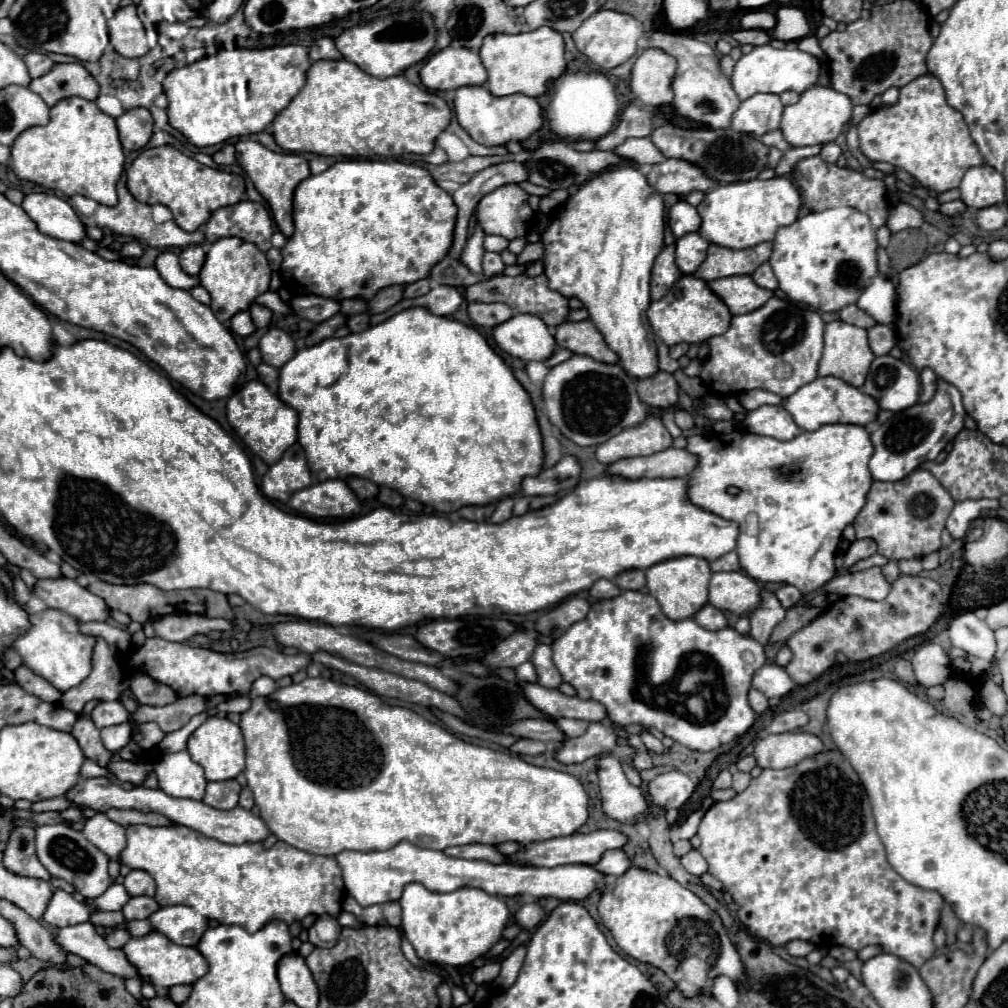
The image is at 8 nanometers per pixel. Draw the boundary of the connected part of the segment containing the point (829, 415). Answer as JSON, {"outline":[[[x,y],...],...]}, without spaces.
{"outline":[[[816,377],[812,383],[800,387],[794,395],[786,397],[784,409],[794,417],[796,425],[804,431],[814,431],[828,423],[852,423],[852,425],[870,425],[878,417],[878,401],[866,397],[862,389],[848,385],[838,377]]]}

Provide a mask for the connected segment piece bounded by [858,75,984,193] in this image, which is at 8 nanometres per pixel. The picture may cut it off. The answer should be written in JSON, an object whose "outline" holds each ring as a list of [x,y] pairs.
{"outline":[[[932,75],[910,81],[900,89],[894,105],[874,109],[864,117],[858,125],[858,149],[870,161],[886,161],[908,171],[922,187],[936,193],[956,189],[966,169],[984,163],[962,113],[946,103],[944,87]]]}

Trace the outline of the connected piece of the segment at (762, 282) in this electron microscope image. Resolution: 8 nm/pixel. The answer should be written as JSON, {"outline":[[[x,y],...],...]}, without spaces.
{"outline":[[[768,263],[760,265],[760,267],[754,271],[752,279],[754,279],[756,285],[760,285],[760,287],[764,287],[764,289],[772,289],[772,291],[774,291],[774,289],[778,287],[778,281],[776,281],[776,277],[774,277],[774,271],[770,269]]]}

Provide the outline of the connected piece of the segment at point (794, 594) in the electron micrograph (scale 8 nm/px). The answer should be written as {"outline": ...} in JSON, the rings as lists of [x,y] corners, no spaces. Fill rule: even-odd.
{"outline":[[[784,585],[784,587],[780,587],[780,589],[776,591],[776,597],[778,597],[780,605],[782,605],[784,609],[788,609],[788,607],[794,607],[794,605],[802,599],[802,593],[800,593],[796,587],[792,587],[792,585]]]}

